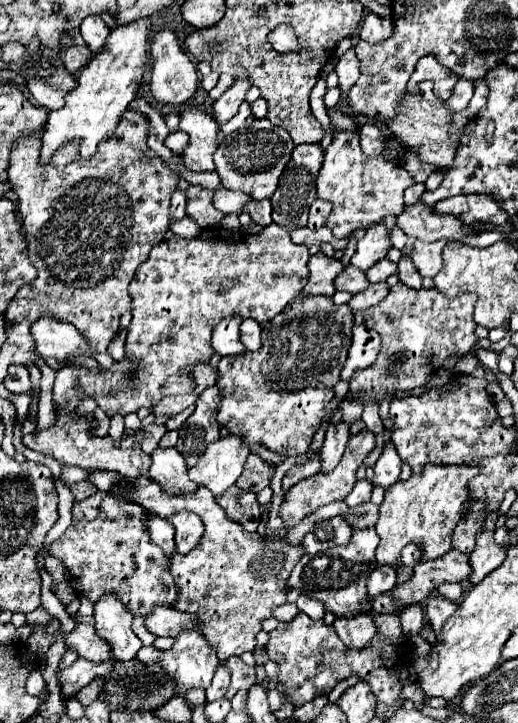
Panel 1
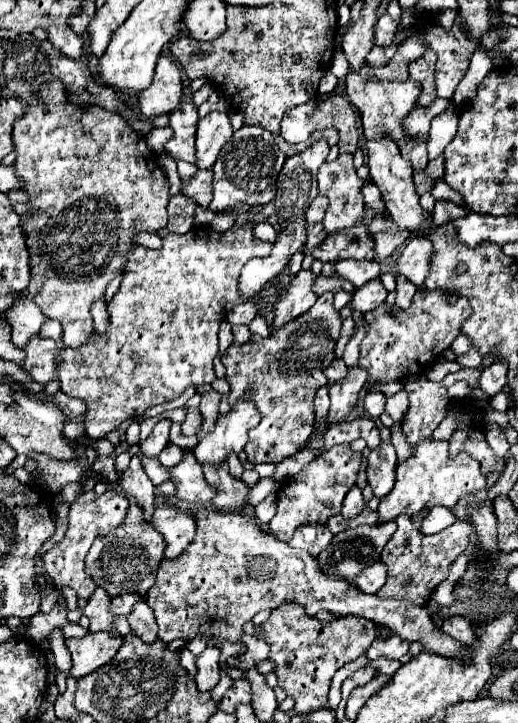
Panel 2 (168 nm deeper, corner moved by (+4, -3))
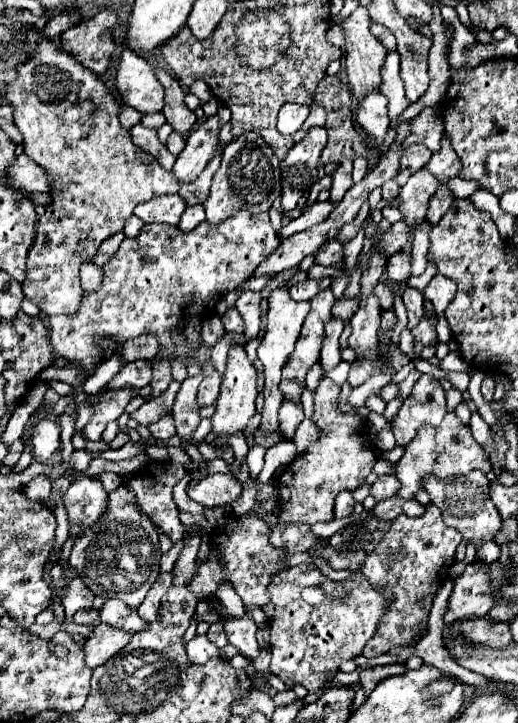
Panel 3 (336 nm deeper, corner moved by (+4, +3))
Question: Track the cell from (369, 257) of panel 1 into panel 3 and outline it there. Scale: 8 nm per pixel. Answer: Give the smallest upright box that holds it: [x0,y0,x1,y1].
[399,166,439,226]

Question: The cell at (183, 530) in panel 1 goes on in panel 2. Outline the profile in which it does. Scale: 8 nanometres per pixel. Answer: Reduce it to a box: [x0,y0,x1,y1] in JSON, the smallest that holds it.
[151,496,197,558]

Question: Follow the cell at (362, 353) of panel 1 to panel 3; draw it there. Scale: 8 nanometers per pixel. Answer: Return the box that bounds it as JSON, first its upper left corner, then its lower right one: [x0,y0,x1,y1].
[333,298,359,320]

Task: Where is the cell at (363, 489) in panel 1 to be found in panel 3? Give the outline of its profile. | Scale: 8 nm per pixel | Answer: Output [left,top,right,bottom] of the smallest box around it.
[335,490,355,518]

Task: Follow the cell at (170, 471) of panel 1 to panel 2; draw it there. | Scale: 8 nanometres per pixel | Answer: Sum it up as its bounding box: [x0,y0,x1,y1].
[169,452,213,508]

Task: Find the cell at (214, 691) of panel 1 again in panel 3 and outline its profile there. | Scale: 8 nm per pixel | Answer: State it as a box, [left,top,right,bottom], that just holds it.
[187,636,219,664]

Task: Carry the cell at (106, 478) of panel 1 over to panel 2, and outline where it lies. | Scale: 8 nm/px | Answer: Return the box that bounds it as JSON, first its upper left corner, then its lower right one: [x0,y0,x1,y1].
[119,458,155,522]

